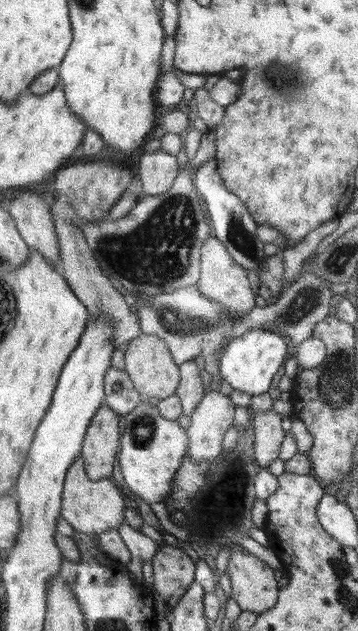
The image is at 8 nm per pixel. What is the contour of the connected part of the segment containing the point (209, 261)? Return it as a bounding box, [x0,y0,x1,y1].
[196,235,255,318]

